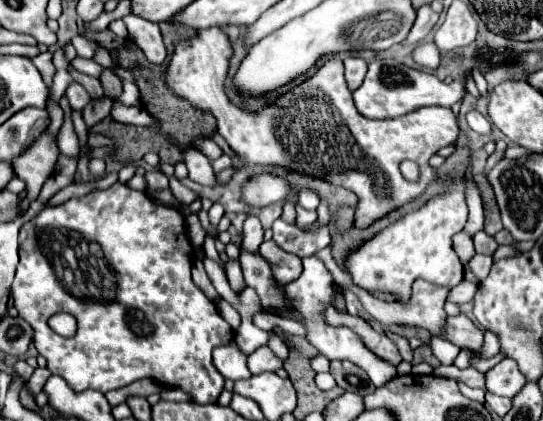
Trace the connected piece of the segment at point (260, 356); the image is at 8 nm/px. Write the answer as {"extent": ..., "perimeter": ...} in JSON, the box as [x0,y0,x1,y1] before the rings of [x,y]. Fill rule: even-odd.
{"extent":[248,346,284,374],"perimeter":[[[260,346],[258,350],[254,350],[248,356],[248,370],[252,374],[258,374],[258,372],[276,372],[278,368],[282,368],[282,364],[284,362],[280,358],[276,358],[268,346]]]}

